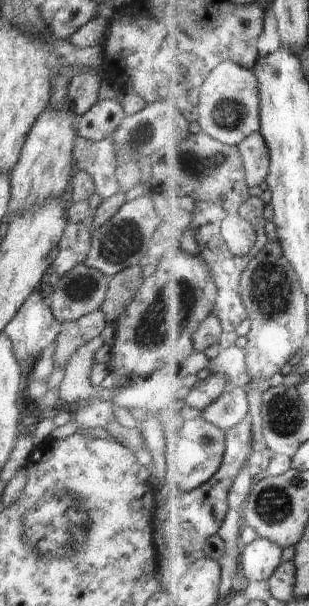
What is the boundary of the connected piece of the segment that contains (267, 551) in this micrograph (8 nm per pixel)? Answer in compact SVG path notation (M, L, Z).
M257 540L249 544L239 558L242 574L250 582L263 582L269 580L283 565L283 547L271 540Z

